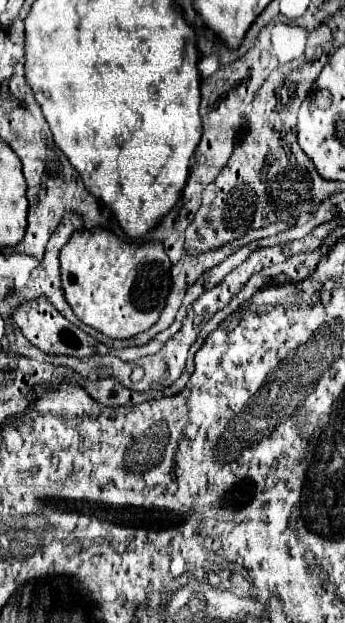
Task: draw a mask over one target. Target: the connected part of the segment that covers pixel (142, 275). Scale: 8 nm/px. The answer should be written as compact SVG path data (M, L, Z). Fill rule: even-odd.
M102 227L76 231L60 253L62 289L74 315L114 339L130 339L160 319L172 285L170 267L162 241L132 245Z

